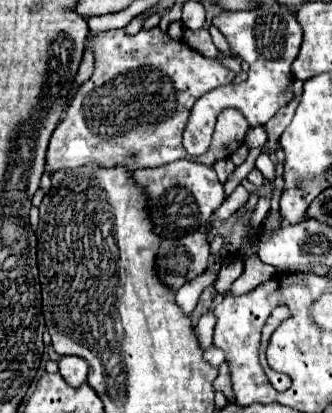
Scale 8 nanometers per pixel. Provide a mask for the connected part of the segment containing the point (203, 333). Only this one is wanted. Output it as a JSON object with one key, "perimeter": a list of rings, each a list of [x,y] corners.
{"perimeter":[[[204,314],[200,322],[194,326],[194,334],[198,338],[198,344],[202,350],[206,350],[212,344],[212,334],[214,334],[214,316]]]}

